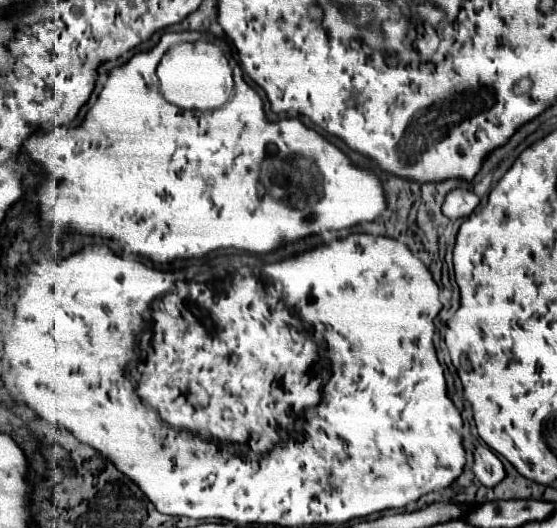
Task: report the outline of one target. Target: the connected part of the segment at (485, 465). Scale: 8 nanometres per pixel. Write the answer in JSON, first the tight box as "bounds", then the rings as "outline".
{"bounds":[473,445,505,487],"outline":[[[477,445],[475,449],[475,467],[473,467],[477,479],[485,487],[495,487],[503,481],[505,469],[503,463],[497,459],[497,455],[487,445]]]}

